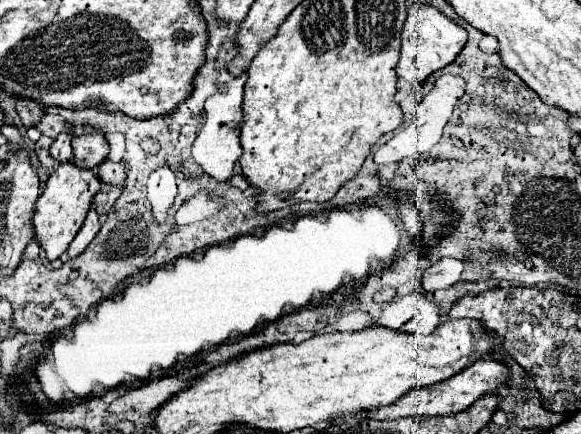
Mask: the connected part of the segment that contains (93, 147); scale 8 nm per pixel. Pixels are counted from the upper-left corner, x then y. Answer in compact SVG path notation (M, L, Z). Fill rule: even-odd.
M92 129L94 133L82 133L74 137L72 149L74 149L74 163L78 167L90 167L94 169L108 157L108 141L104 131Z

